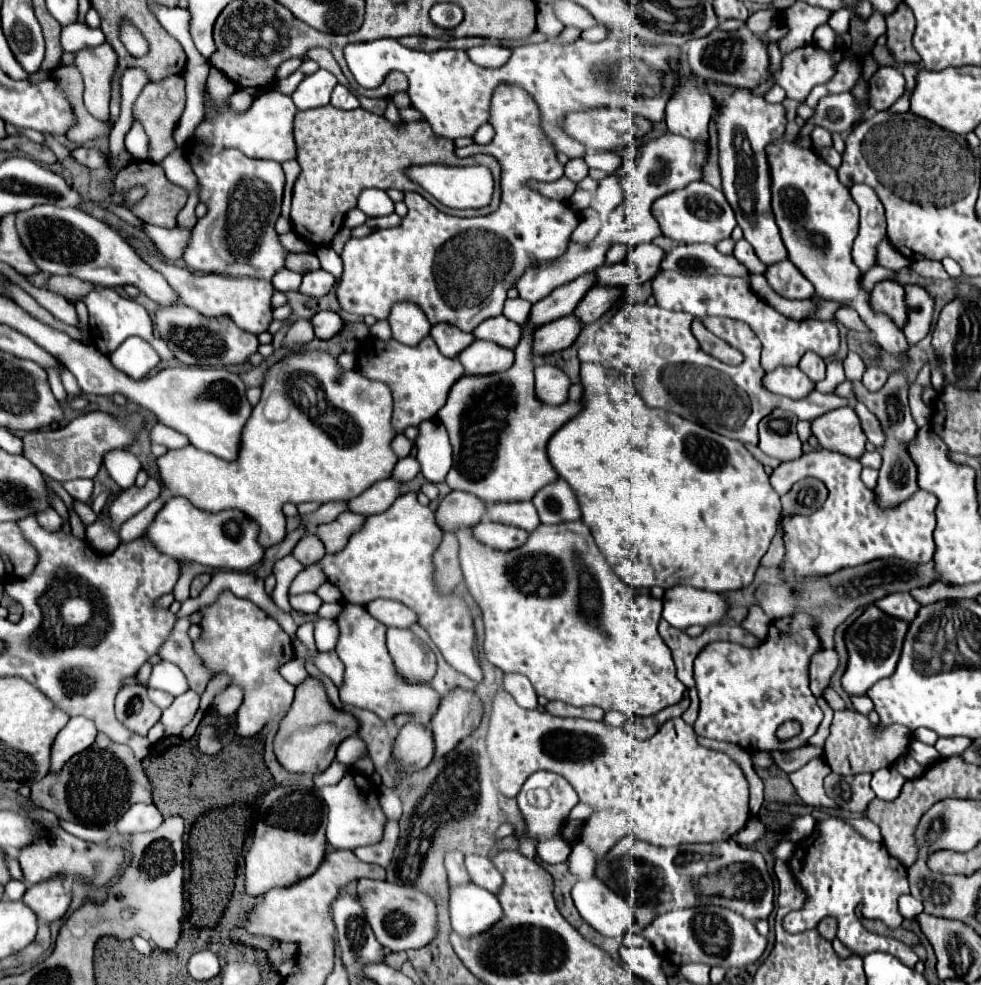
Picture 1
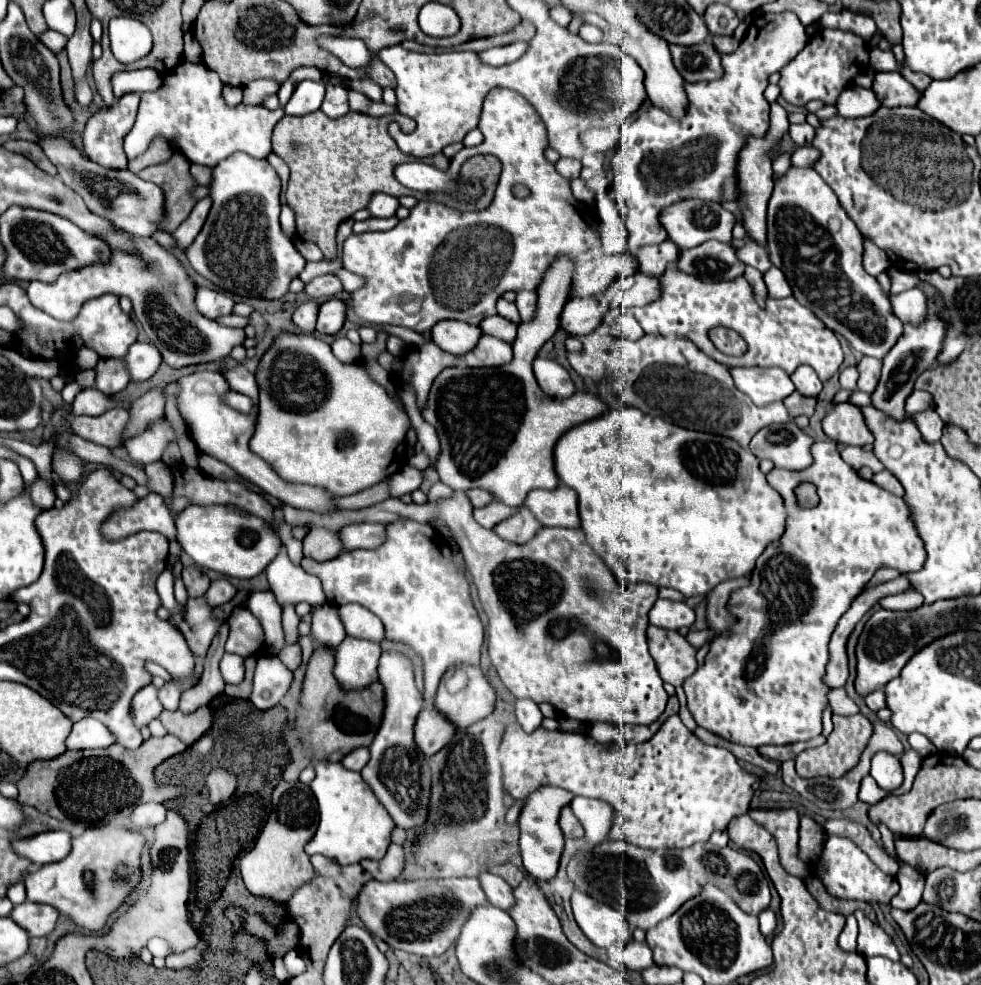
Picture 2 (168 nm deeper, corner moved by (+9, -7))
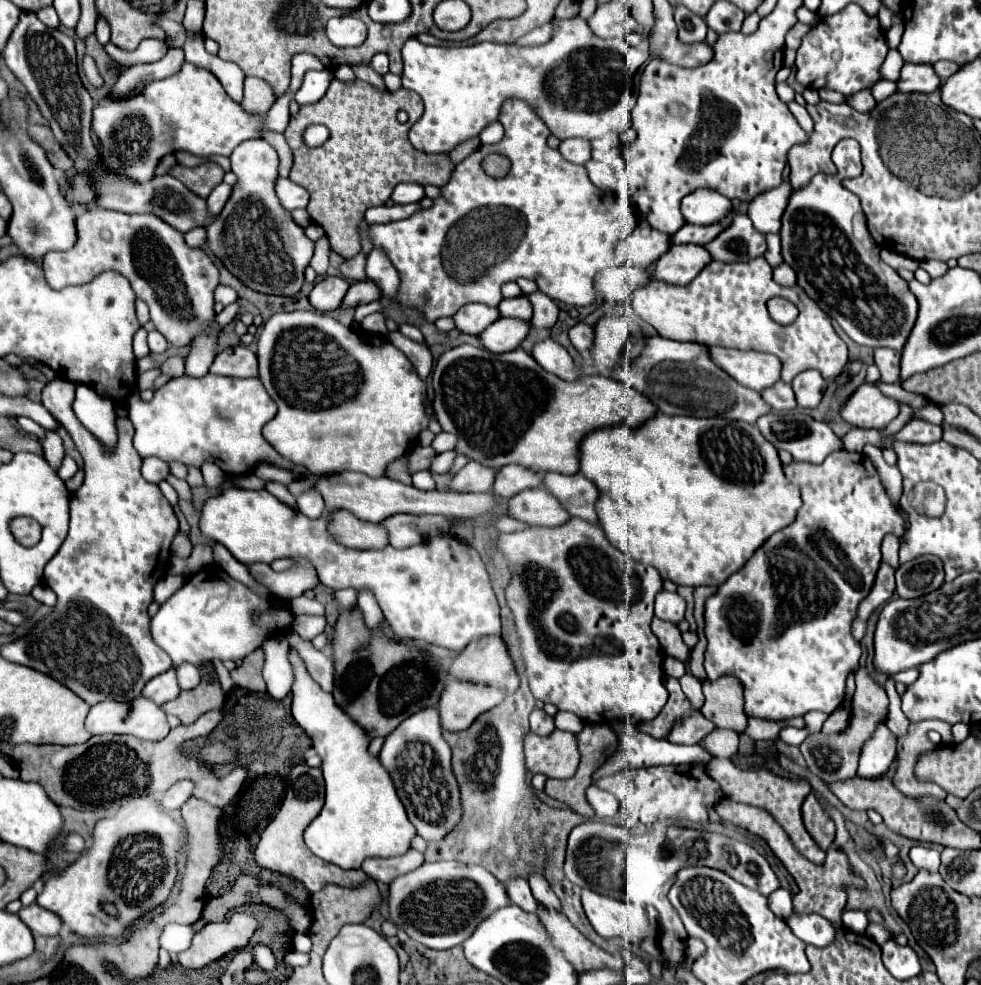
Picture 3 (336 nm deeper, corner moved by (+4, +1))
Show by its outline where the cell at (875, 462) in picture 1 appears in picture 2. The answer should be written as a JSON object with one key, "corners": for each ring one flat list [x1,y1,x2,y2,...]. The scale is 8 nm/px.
{"corners":[[846,446,842,450,842,460,846,464,850,464,854,470,860,470,862,466,870,466,874,472,884,470,884,464,880,464,880,460,876,460,876,456,872,452,864,452,858,446]]}

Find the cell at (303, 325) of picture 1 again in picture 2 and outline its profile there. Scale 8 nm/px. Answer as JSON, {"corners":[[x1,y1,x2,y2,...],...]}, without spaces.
{"corners":[[308,300,304,304,300,304,294,312,294,322,302,332,314,332,316,328,316,310,320,308,320,302,316,300]]}

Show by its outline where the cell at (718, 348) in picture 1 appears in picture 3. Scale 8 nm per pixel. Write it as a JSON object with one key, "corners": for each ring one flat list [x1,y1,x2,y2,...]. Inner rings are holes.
{"corners":[[763,256,745,264,721,264,712,261,703,268,687,286,669,286,661,282,649,282,641,290,633,292,631,304,637,316,651,324,663,338,691,340,705,346,721,348,759,348,757,352,775,354,781,364,781,380,791,382,799,372,815,368,825,380,841,374,847,364,847,344,835,332,831,318,805,296,803,288,779,286,773,282,771,266],[771,296,787,296,799,308,799,316,793,324,781,326,767,314,765,302]]}

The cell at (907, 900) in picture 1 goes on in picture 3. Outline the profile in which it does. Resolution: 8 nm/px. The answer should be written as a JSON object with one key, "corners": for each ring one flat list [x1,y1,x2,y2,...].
{"corners":[[915,846,911,848,909,858,917,870,937,872,939,868,939,848,935,846]]}

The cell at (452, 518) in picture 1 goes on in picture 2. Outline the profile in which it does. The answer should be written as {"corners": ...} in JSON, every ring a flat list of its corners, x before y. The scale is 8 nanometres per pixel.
{"corners":[[476,488,476,490,470,490,470,492,468,492,468,498,472,500,474,508,476,508,476,506,490,504,490,502,494,502,494,500,496,500,496,498,494,498,490,492,484,492,484,490,480,490,480,488]]}

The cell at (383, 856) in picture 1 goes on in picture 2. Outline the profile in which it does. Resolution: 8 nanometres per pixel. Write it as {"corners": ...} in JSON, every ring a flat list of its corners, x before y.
{"corners":[[390,844,382,860,362,860,360,866,366,872,370,872,376,880,382,880,382,882,390,882,392,878,396,880,404,870,404,850,398,844]]}

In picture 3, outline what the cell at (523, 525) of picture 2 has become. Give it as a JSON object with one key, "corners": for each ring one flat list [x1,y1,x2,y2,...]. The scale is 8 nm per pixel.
{"corners":[[529,488,509,500,509,516,529,526,561,526,569,514,543,488]]}

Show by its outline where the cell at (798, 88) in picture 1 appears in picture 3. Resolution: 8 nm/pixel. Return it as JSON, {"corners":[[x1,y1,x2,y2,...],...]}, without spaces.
{"corners":[[849,4,841,12,821,18,803,36,795,60,795,78,805,88,835,90,849,96,879,80,879,66,887,52,889,48,879,20,867,16,857,4]]}

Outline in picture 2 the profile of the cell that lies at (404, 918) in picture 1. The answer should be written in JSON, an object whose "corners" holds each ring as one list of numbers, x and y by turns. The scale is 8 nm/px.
{"corners":[[446,878,446,880,414,880,414,882,378,882,370,880,358,896,358,916,366,928,398,948,416,956,440,956,456,944,460,928,472,908,488,904,486,894,476,878]]}

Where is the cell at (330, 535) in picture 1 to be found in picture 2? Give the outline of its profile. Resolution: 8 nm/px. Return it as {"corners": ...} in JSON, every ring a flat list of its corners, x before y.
{"corners":[[384,522,348,524,340,530,340,540,346,552,354,548,378,548,386,540,386,528,388,524]]}

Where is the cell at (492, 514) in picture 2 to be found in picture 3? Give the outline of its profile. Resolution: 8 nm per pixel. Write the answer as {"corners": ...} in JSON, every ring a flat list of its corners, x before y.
{"corners":[[293,466,291,474,295,480,315,478,313,488,323,496,325,508,329,512,347,510,355,518,363,522,381,522,393,514,407,512,407,514,443,514,443,516,457,516,457,518,477,518,483,514,497,512,495,510,495,496,493,494,459,494,459,492,421,492,413,486,405,486,399,480,391,480,387,476,369,478,357,472,341,472,329,476,313,476,303,466]]}

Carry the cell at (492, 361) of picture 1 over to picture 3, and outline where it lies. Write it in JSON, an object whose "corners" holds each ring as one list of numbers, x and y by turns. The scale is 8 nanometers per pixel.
{"corners":[[499,318,481,332,479,340,487,352,503,354,519,348,527,332,529,332,529,322]]}

